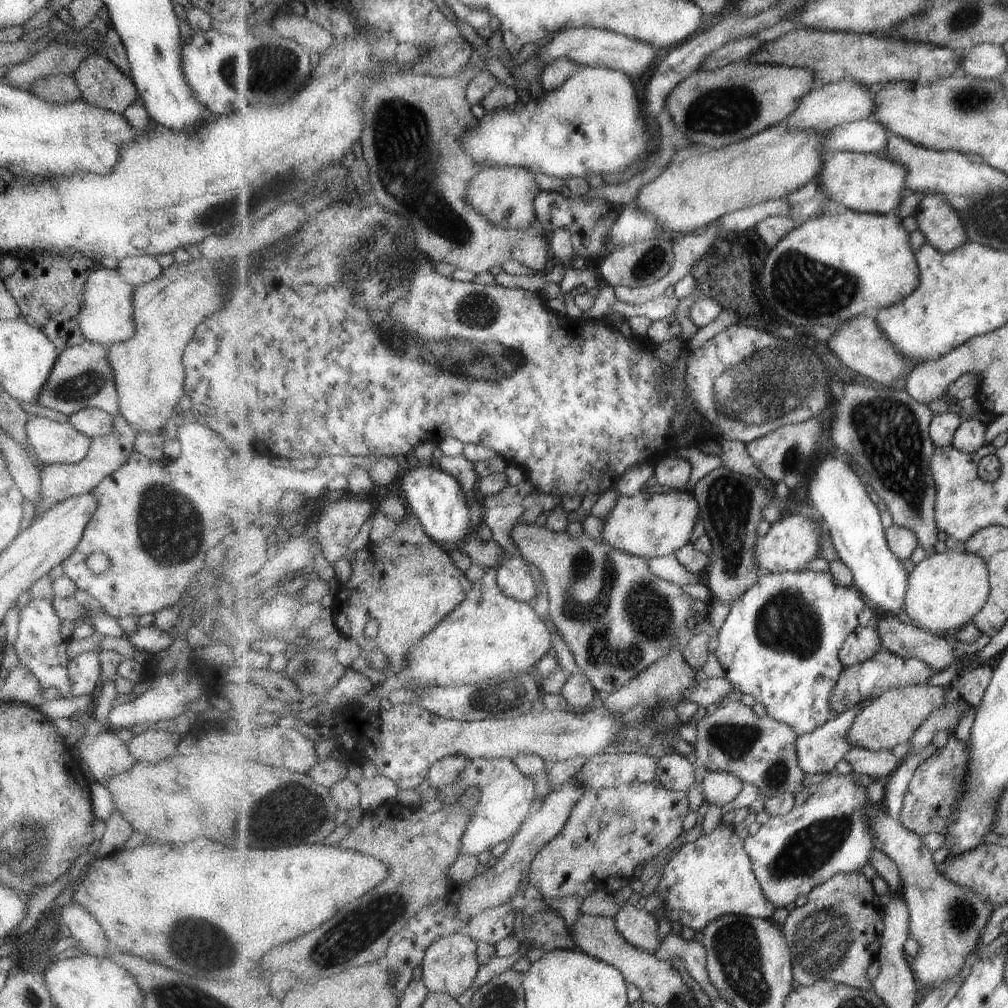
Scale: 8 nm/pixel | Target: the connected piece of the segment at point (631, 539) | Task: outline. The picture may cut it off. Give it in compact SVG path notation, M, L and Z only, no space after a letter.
M639 464L628 471L615 489L619 495L618 503L603 520L604 543L643 559L665 557L681 551L690 544L693 528L701 514L701 506L690 489L651 496L641 492L653 475L656 475L656 468L651 464Z

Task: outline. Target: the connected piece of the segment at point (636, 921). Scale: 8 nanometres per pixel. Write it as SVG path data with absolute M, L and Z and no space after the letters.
M631 888L613 894L615 901L621 905L614 917L619 933L631 942L635 948L653 953L659 950L662 942L659 934L659 922L639 900L638 895L630 892Z

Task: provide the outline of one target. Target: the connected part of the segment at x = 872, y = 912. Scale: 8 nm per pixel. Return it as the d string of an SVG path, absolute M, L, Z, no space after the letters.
M841 874L816 887L808 895L806 905L790 912L783 932L792 950L795 988L829 981L874 991L874 982L869 982L867 970L880 956L885 927L886 912L879 897L871 880L863 874Z

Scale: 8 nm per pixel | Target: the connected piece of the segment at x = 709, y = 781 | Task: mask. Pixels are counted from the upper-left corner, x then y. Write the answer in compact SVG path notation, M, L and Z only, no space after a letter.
M707 771L701 778L700 786L704 801L717 807L725 807L739 796L743 790L743 780L739 780L731 772L710 772Z

